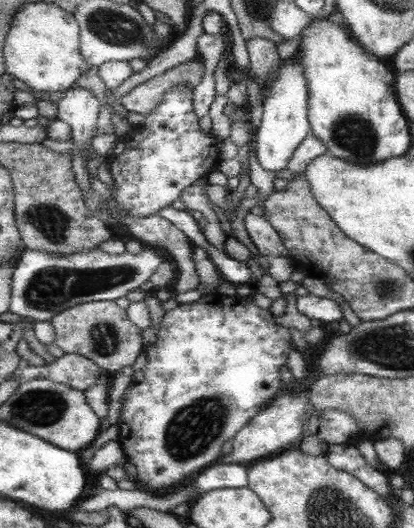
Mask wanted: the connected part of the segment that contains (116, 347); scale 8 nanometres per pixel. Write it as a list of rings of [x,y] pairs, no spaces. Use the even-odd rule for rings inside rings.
[[[91,301],[75,305],[70,309],[63,311],[60,315],[56,315],[51,319],[52,324],[56,328],[55,344],[64,349],[64,353],[79,353],[95,361],[106,373],[113,375],[124,369],[126,366],[132,366],[139,357],[142,347],[142,339],[140,336],[141,329],[134,327],[128,319],[123,308],[116,305],[116,301]]]

